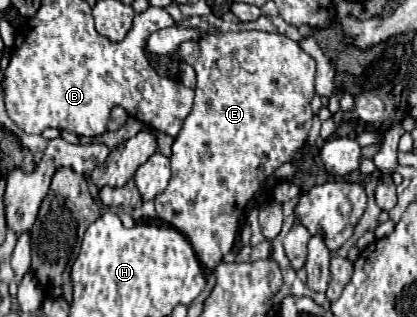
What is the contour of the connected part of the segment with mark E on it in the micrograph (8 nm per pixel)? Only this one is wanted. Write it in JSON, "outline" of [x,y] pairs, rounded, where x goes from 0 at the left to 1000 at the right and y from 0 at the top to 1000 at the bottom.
{"outline":[[[664,98],[496,104],[492,123],[472,136],[439,136],[434,161],[415,180],[448,192],[472,230],[468,331],[415,445],[410,571],[367,634],[376,678],[444,735],[477,823],[511,849],[530,830],[535,804],[559,785],[583,659],[621,603],[631,565],[698,508],[736,445],[751,388],[746,312],[755,300],[755,186],[736,174],[712,129]]]}

